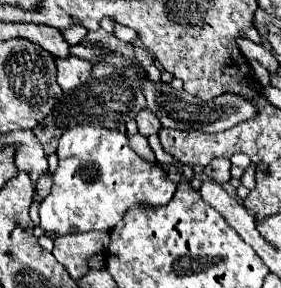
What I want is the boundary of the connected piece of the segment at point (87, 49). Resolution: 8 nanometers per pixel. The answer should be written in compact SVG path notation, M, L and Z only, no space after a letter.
M78 44L78 46L70 46L70 54L72 56L80 56L80 58L86 58L86 60L90 60L92 62L92 58L98 54L102 54L102 50L100 50L100 46L82 46L82 44Z

